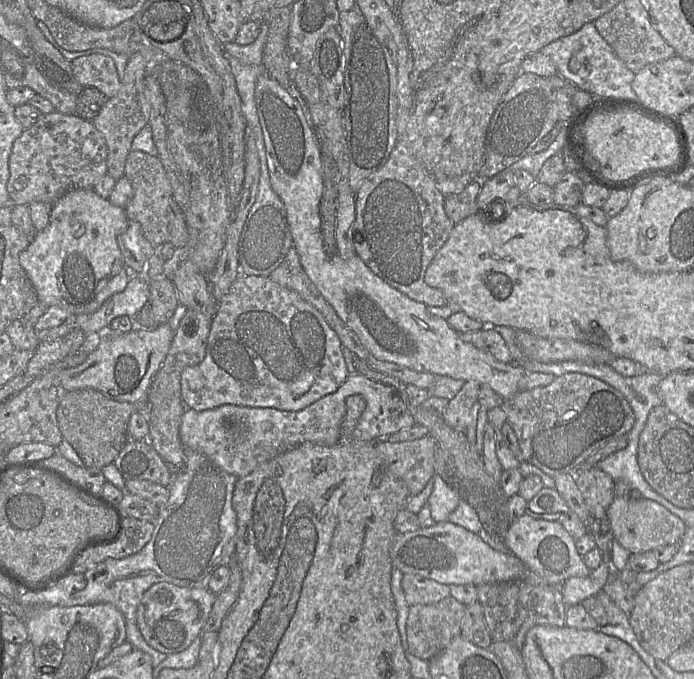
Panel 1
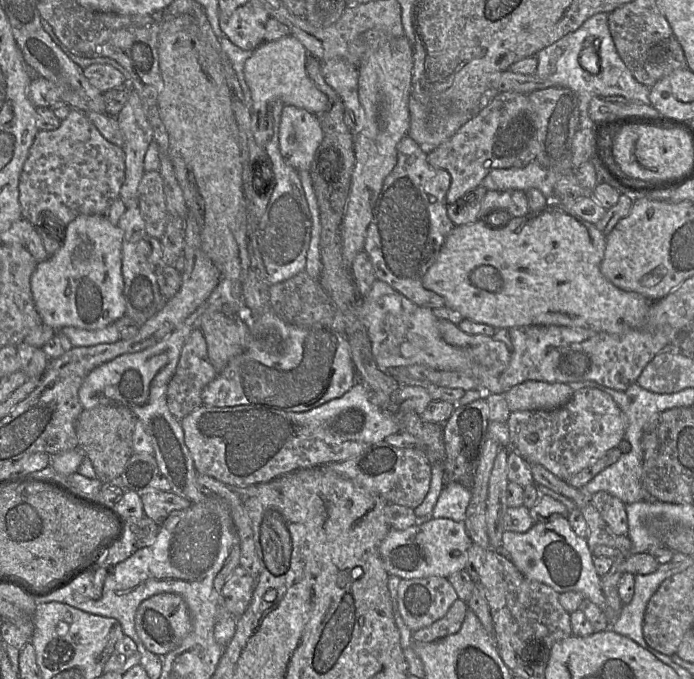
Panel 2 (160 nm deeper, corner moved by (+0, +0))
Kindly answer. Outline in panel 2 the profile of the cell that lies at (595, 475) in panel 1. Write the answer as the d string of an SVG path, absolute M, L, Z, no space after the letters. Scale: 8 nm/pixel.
M607 492L591 495L591 502L611 530L620 536L628 534L628 519L625 505L620 499Z

